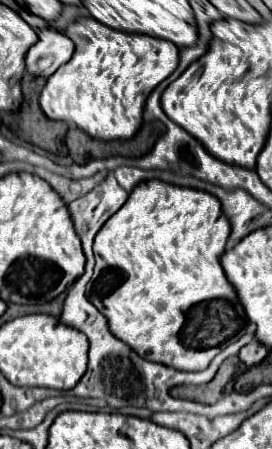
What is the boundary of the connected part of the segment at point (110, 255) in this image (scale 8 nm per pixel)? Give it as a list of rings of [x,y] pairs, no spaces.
[[[162,180],[142,182],[96,234],[96,268],[86,296],[108,318],[110,332],[138,352],[138,356],[176,370],[204,370],[210,360],[230,342],[238,340],[248,326],[248,316],[238,294],[220,266],[228,236],[230,222],[212,194],[172,186]]]

